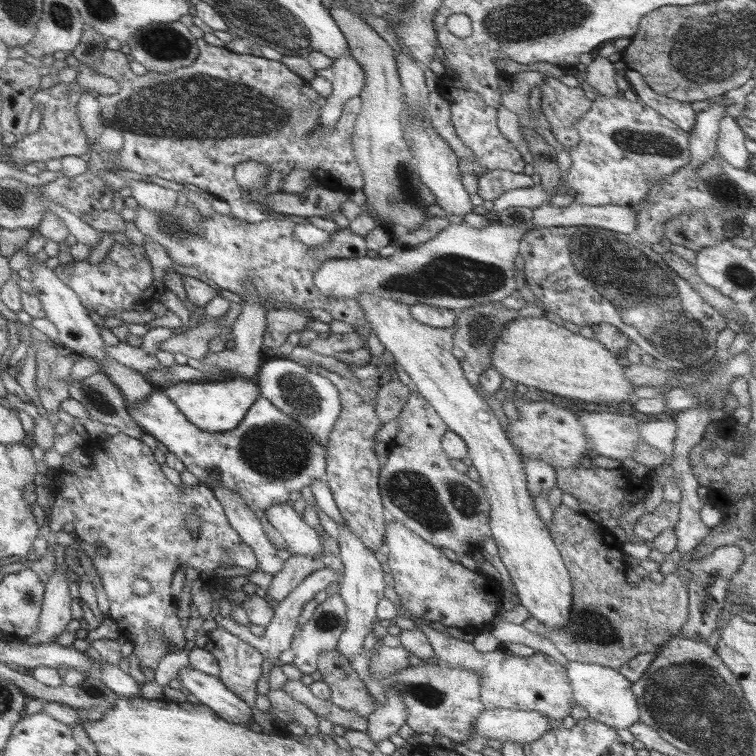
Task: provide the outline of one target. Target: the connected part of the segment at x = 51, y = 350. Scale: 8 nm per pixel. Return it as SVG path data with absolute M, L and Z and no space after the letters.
M39 346L35 348L35 392L45 410L57 412L59 404L69 398L69 372L77 354L57 348L57 346Z

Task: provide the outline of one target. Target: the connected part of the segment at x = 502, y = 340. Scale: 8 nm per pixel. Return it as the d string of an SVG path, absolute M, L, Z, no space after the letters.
M517 318L505 324L501 336L495 340L491 350L491 368L495 368L503 378L523 384L527 388L537 388L549 394L557 394L581 402L629 402L637 400L635 390L625 378L625 360L615 356L595 338L583 338L579 332L573 334L563 326L557 326L543 318Z

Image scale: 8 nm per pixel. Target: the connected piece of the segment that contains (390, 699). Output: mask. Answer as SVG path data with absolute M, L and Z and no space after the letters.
M383 688L387 702L383 706L377 706L373 714L367 716L367 734L373 738L373 742L385 740L397 732L399 726L405 724L405 708L403 702L399 700L399 694Z

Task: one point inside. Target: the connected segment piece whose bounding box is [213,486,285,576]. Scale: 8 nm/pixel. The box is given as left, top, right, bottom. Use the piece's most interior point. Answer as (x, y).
(241, 519)

